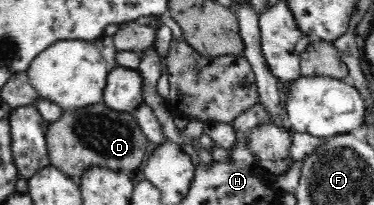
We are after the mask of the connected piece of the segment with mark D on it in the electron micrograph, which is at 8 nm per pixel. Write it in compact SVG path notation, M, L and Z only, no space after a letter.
M104 102L62 113L56 123L48 125L45 140L51 165L75 180L91 167L106 167L135 175L149 145L149 139L140 130L133 113L113 111Z

